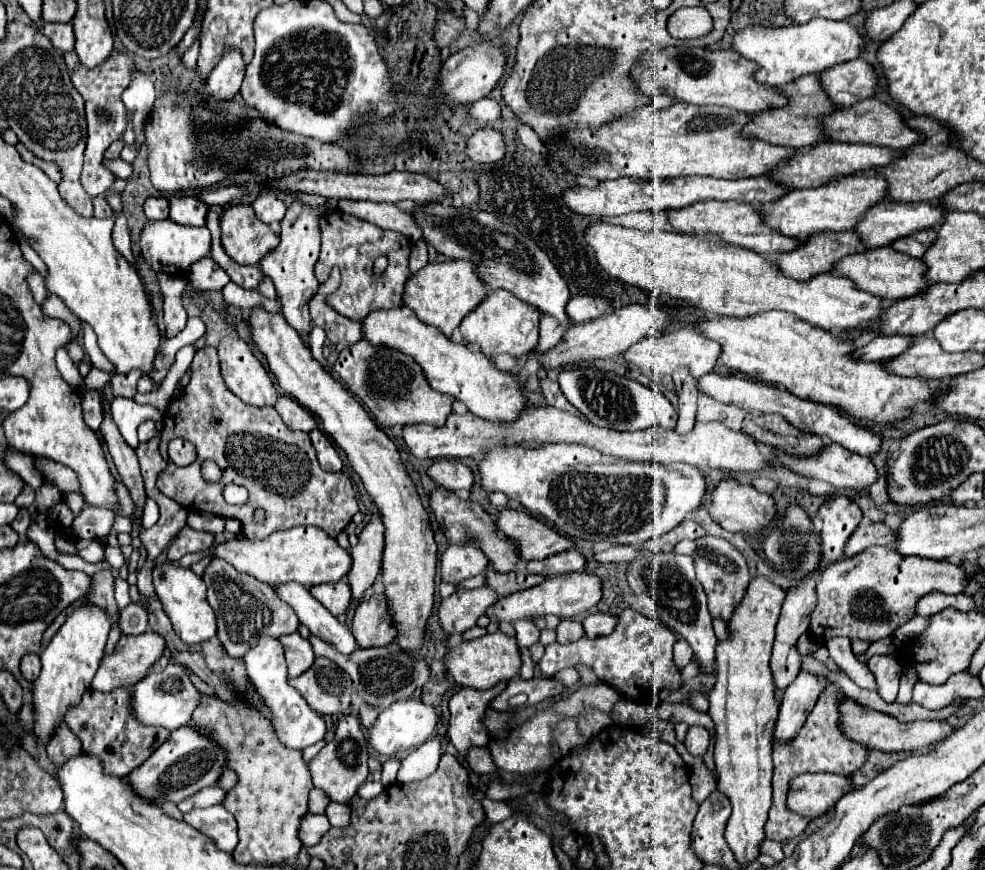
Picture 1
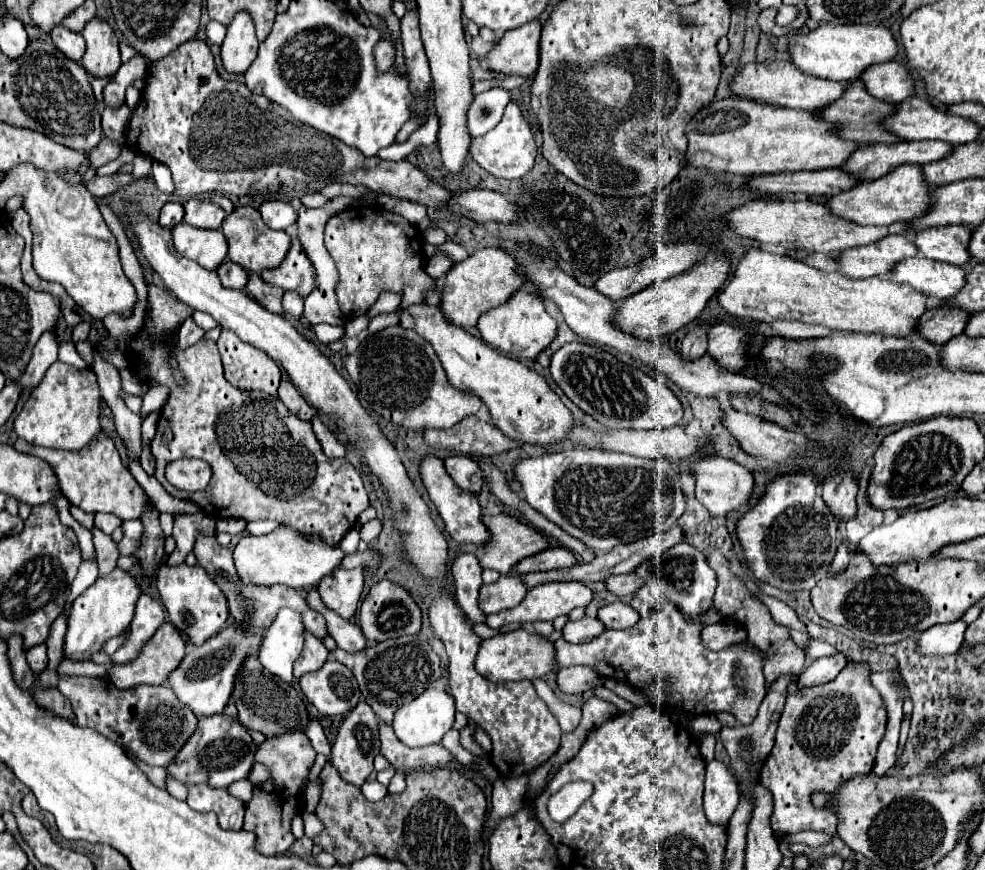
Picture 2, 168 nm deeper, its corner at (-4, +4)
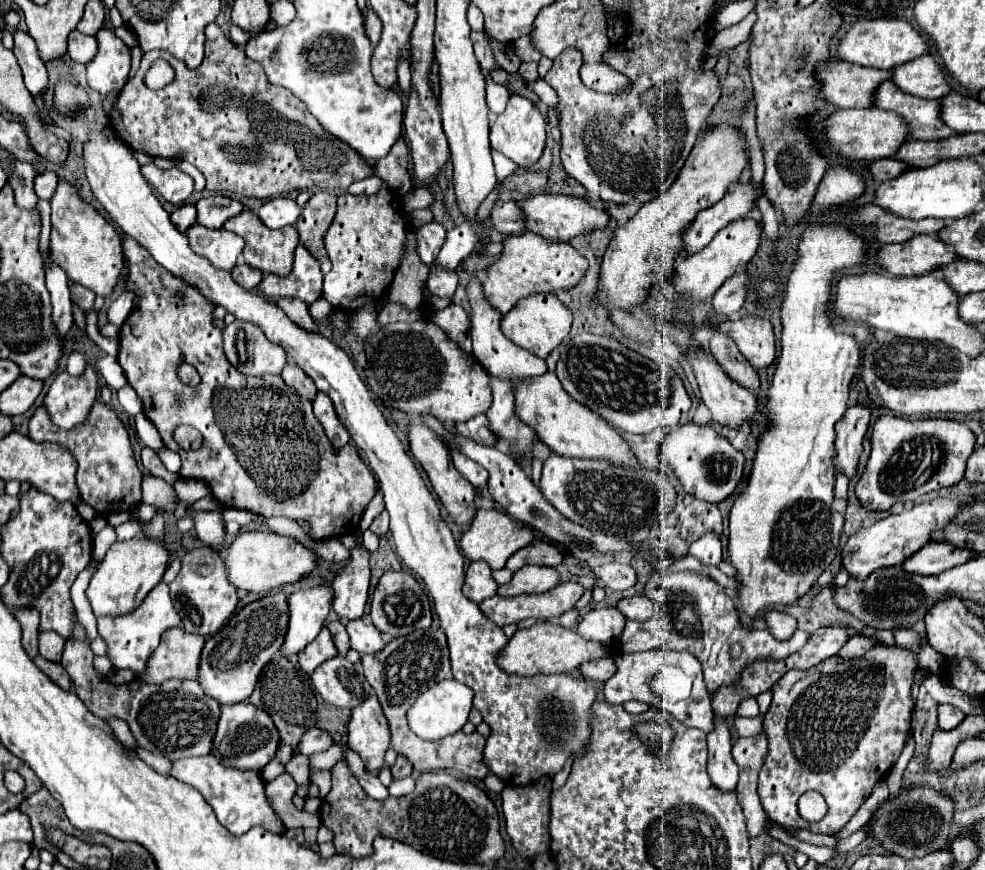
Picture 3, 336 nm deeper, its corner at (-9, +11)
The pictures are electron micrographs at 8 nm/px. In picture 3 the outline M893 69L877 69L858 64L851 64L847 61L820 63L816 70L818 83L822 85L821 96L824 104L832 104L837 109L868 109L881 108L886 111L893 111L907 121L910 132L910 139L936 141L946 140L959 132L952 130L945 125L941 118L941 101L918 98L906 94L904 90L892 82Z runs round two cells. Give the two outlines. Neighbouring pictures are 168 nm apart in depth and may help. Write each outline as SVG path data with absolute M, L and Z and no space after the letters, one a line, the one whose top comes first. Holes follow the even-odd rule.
M847 61L820 63L816 70L818 83L822 85L821 96L824 104L832 104L837 109L868 109L874 107L876 91L880 84L892 81L893 69L877 69Z
M892 81L880 84L876 91L874 107L900 114L908 123L910 139L946 140L959 134L947 127L941 118L940 99L929 100L906 94Z

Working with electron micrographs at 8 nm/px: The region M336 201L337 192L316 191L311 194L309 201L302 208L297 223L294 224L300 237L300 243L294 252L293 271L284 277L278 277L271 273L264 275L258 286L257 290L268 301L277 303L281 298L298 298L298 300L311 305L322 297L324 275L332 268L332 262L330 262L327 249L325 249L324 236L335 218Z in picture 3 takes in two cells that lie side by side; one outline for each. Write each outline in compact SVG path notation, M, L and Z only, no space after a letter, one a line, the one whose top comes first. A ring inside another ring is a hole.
M316 191L302 208L301 215L295 223L300 243L319 262L322 274L332 268L332 262L325 249L324 236L333 223L336 214L337 192Z
M299 243L294 252L293 271L284 277L271 273L264 275L257 290L274 303L281 298L298 298L311 305L322 297L323 281L319 262Z

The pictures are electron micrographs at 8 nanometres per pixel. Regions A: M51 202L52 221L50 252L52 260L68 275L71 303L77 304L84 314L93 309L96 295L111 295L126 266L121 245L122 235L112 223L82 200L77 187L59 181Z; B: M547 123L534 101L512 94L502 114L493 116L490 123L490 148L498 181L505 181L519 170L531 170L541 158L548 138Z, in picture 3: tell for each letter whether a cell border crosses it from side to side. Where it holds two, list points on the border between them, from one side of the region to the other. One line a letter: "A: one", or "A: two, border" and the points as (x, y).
A: two, border (70, 281), (84, 285), (96, 294)
B: two, border (492, 149), (502, 152), (520, 169)

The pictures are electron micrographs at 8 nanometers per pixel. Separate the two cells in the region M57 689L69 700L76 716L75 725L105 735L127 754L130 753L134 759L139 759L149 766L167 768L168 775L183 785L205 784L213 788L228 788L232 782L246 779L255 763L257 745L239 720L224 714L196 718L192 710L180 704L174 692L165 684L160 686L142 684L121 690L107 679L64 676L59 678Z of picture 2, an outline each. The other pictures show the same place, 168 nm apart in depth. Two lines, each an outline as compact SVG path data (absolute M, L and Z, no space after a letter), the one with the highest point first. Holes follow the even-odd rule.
M64 676L59 678L57 689L69 700L76 716L75 725L105 735L134 759L149 766L168 769L173 756L178 754L181 746L196 730L199 720L189 707L180 704L174 692L165 684L142 684L121 690L107 679Z
M224 714L199 718L196 730L178 754L173 756L168 775L183 785L205 784L213 788L228 788L234 781L246 779L255 763L256 743L239 720Z

